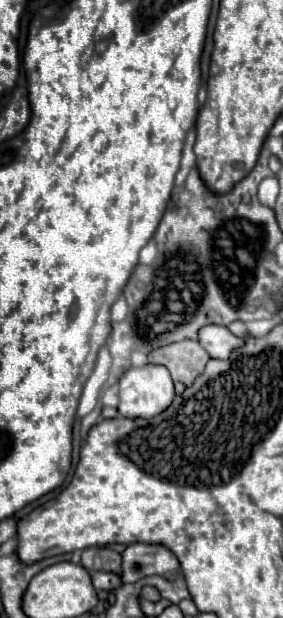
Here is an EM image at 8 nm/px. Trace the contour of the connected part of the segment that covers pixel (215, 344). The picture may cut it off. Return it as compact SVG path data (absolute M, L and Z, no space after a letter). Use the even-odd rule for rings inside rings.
M205 326L199 330L199 344L211 354L211 358L227 360L233 350L241 348L245 342L243 338L229 332L225 326Z

